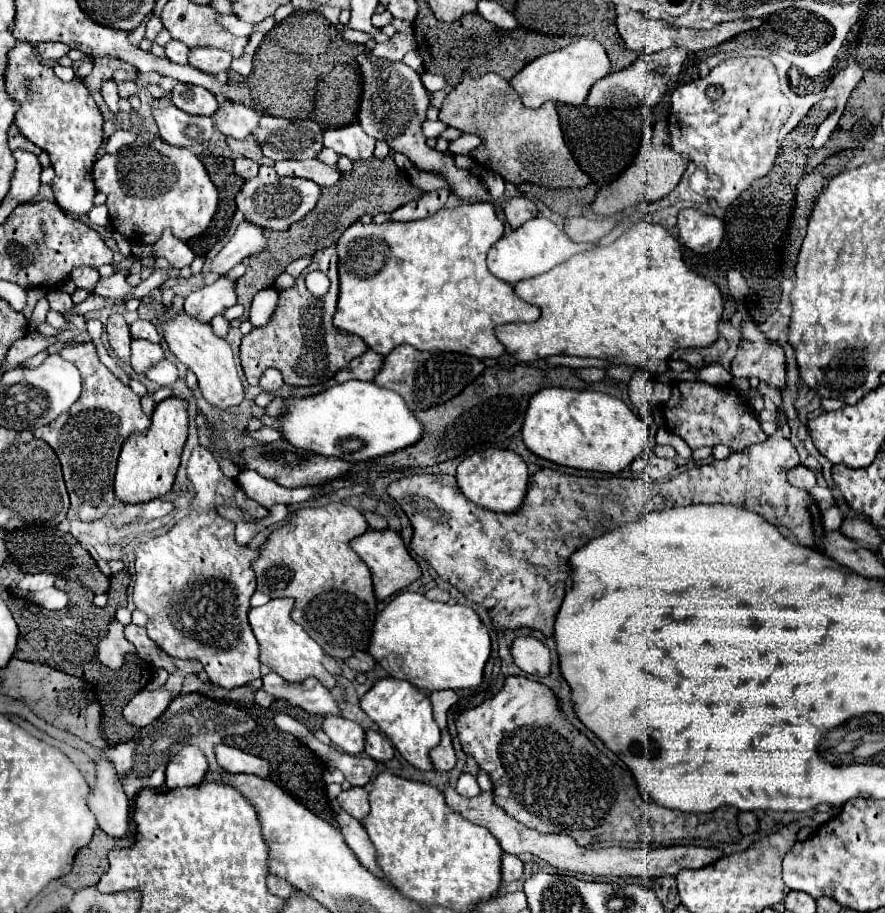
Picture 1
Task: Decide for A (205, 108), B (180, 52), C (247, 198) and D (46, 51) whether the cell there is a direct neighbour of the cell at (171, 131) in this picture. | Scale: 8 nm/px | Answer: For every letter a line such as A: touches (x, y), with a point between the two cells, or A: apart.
A: touches (185, 111)
B: apart
C: apart
D: apart

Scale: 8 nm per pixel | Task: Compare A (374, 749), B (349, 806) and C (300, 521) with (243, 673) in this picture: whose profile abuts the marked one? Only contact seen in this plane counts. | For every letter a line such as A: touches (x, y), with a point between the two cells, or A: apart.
A: apart
B: apart
C: touches (252, 568)

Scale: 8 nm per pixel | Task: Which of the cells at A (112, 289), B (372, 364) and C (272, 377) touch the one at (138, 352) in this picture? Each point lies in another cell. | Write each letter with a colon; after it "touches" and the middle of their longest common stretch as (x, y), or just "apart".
A: apart
B: apart
C: apart

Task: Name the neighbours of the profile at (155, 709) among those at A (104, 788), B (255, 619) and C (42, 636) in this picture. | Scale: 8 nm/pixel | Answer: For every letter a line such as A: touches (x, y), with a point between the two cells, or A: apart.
A: apart
B: apart
C: touches (124, 707)

